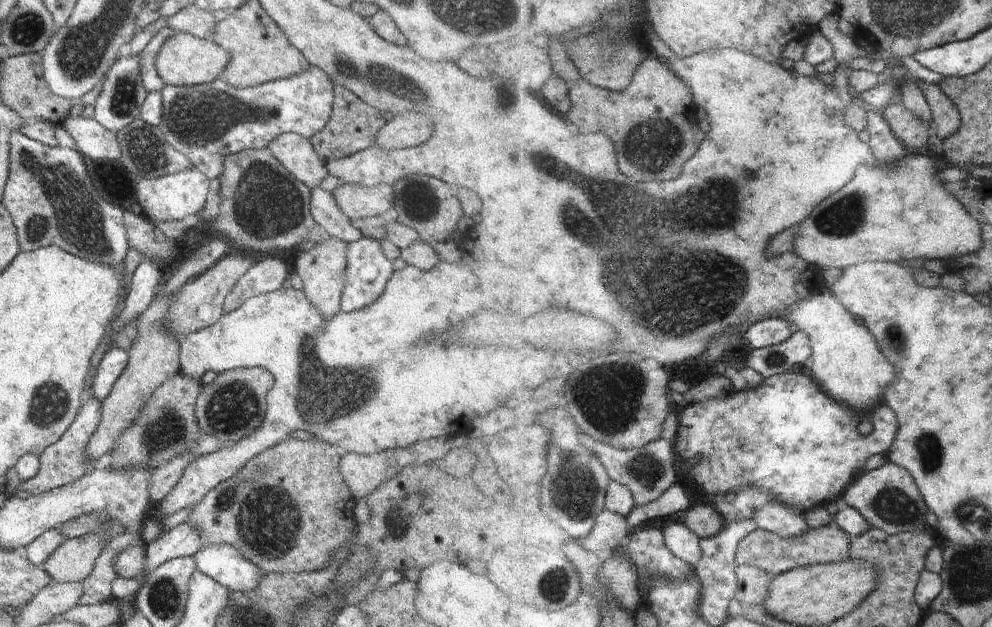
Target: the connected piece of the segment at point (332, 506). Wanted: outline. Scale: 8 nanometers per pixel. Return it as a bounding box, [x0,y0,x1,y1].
[186,437,358,574]

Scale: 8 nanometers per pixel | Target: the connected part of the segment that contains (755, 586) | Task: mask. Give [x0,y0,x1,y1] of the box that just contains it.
[736,565,773,606]

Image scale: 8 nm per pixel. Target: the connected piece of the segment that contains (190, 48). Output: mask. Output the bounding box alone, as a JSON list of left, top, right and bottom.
[156,33,230,86]

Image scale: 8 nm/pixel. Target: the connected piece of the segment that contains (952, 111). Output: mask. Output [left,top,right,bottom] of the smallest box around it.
[916,78,963,140]

